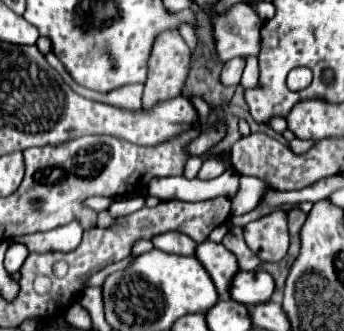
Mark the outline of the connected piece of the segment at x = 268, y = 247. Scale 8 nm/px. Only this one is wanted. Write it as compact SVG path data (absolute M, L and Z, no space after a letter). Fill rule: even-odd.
M277 210L255 222L249 222L245 226L245 242L263 262L281 260L289 248L287 214Z

